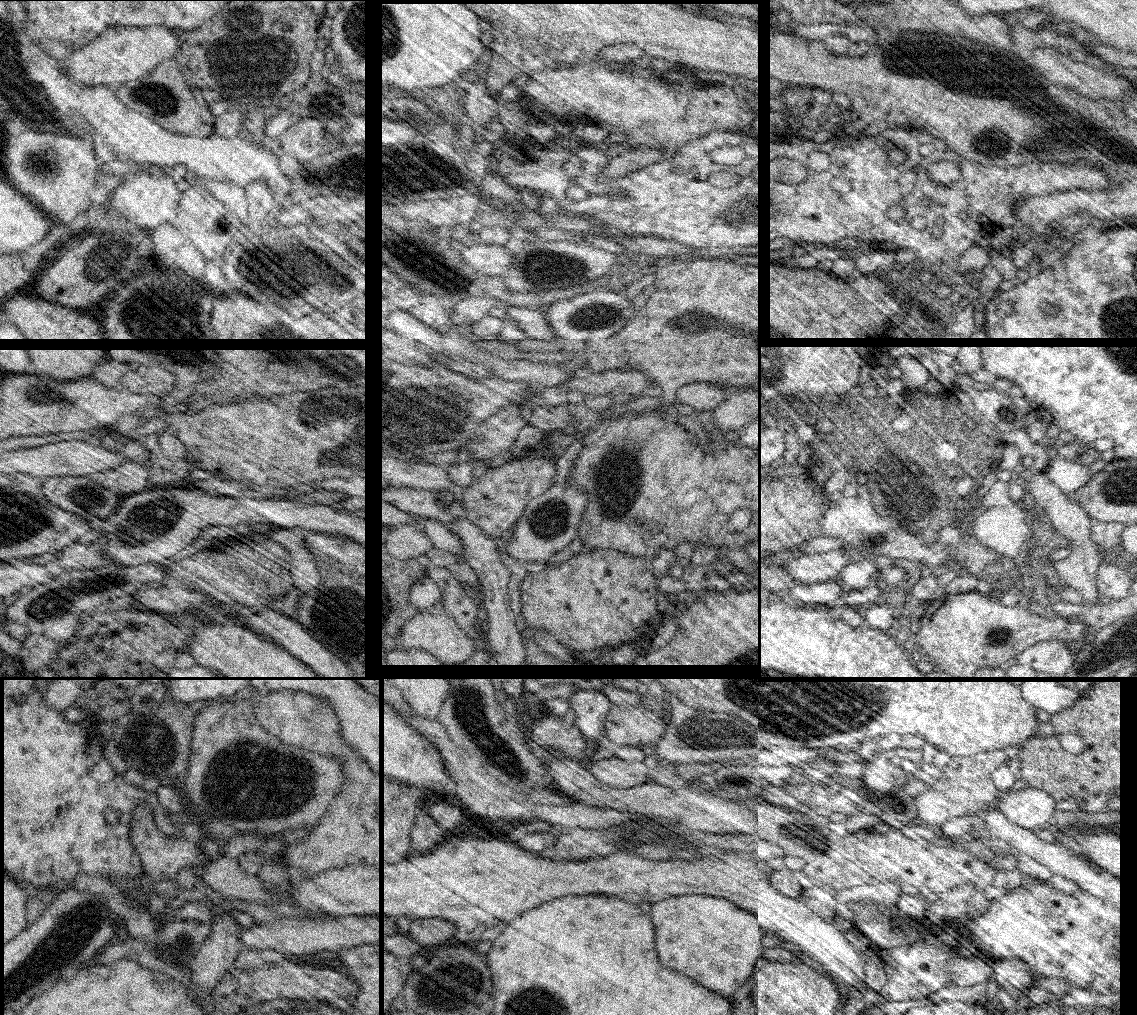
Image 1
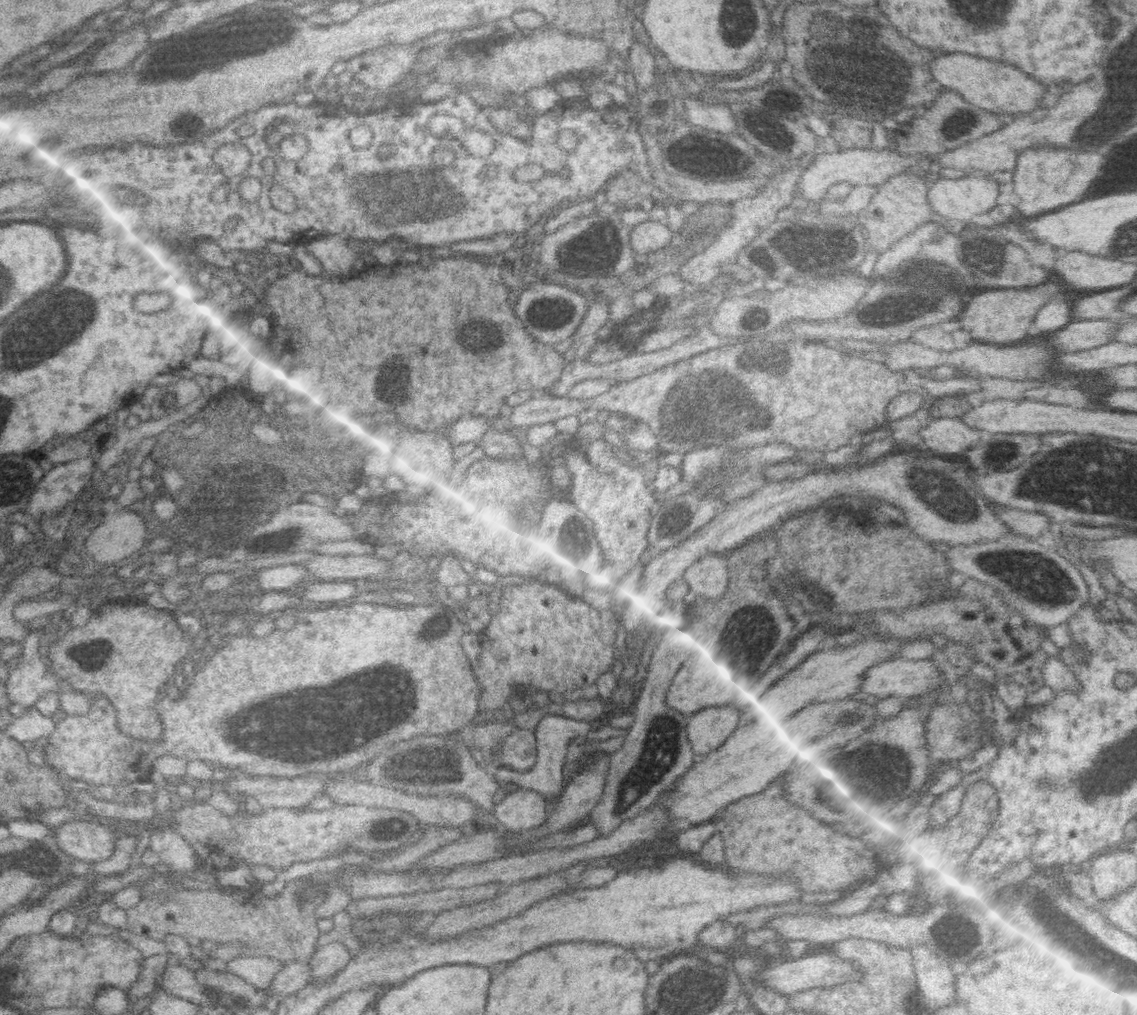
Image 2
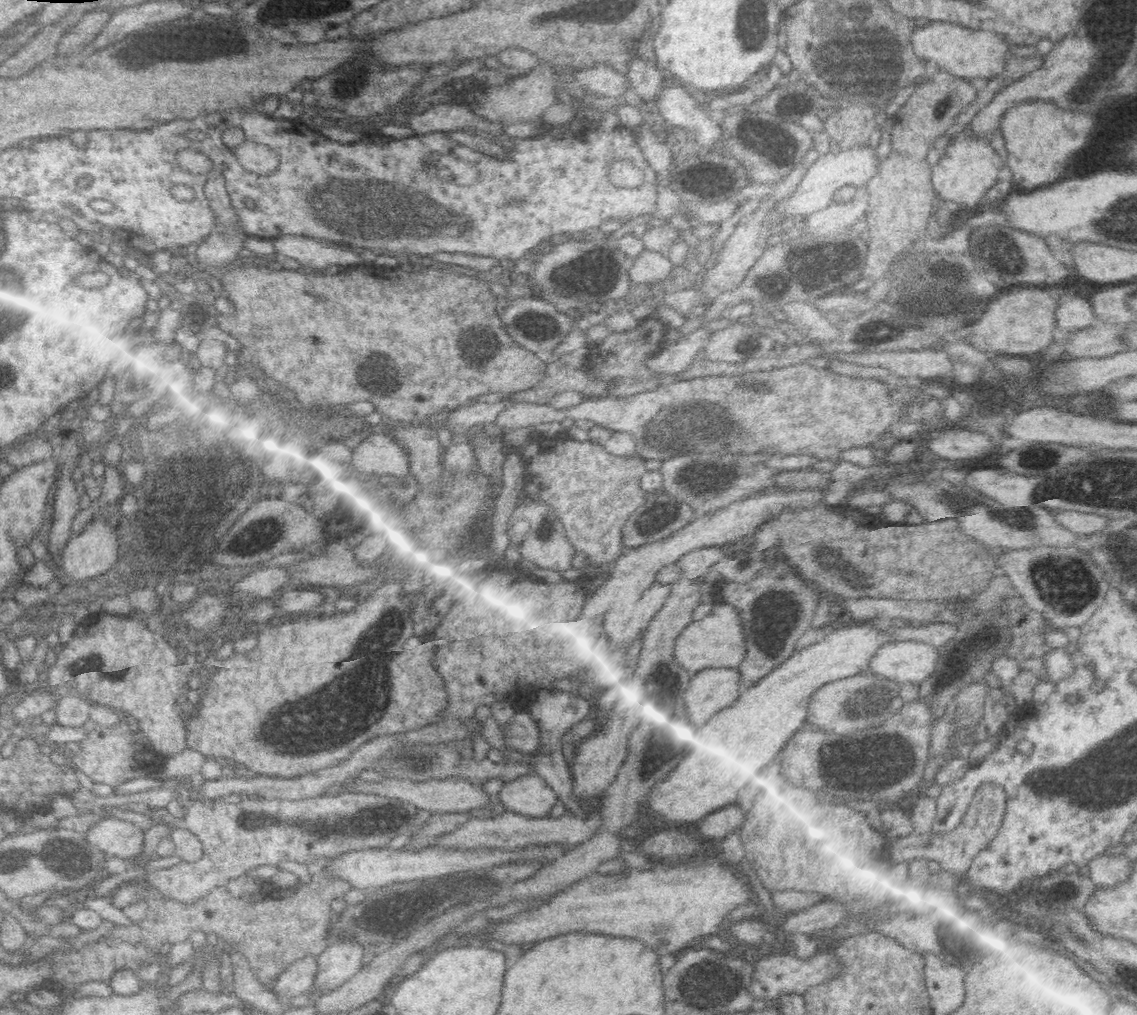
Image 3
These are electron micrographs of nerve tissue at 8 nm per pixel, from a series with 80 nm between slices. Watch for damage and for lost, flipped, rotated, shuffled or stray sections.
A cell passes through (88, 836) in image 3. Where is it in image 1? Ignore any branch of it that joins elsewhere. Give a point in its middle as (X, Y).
(1030, 809)

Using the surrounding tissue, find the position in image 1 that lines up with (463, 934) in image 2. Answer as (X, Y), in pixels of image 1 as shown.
(678, 868)

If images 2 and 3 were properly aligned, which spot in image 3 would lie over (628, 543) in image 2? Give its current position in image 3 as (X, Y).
(608, 537)

